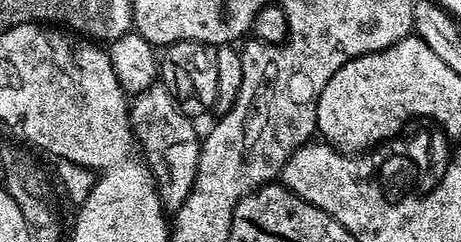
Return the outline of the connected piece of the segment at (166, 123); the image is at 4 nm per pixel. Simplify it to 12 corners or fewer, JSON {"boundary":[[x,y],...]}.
{"boundary":[[163,84],[128,118],[164,209],[186,200],[201,135]]}

